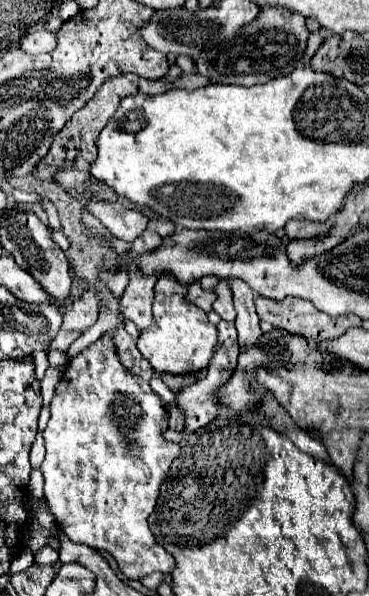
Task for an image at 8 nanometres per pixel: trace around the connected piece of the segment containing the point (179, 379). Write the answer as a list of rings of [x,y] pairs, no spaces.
[[[164,374],[164,376],[162,376],[162,380],[164,380],[164,384],[166,384],[170,390],[178,392],[182,386],[188,386],[188,384],[192,384],[192,382],[200,380],[200,374],[188,374],[188,376],[174,376],[174,374]]]

